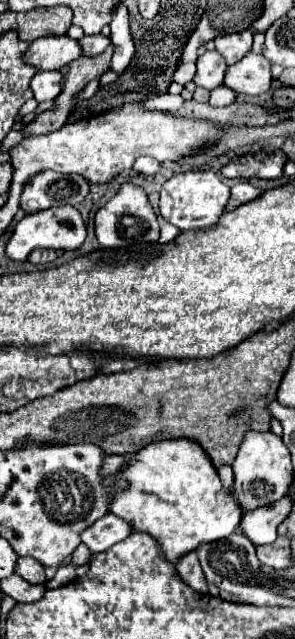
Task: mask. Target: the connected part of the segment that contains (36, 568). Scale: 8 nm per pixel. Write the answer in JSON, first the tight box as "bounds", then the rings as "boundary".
{"bounds":[16,558,46,584],"boundary":[[[20,558],[18,566],[16,566],[16,574],[22,576],[24,580],[28,580],[30,584],[44,584],[46,582],[44,566],[32,558]]]}

